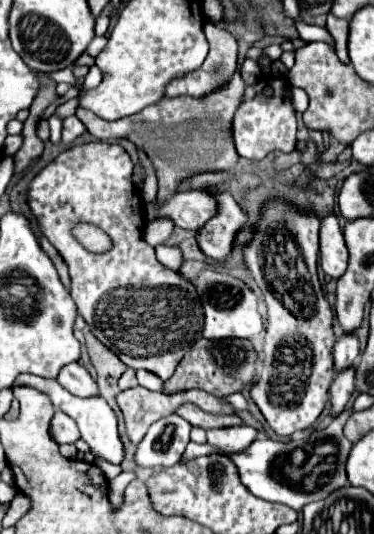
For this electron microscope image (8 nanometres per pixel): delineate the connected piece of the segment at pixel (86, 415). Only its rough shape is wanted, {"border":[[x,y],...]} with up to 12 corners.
{"border":[[20,375],[76,421],[90,453],[124,461],[118,419],[102,397],[78,399],[54,379]]}

